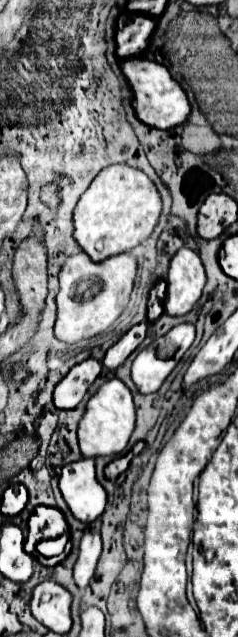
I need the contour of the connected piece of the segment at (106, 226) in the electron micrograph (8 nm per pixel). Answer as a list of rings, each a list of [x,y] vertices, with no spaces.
[[[113,164],[103,168],[87,192],[77,202],[75,220],[75,240],[89,254],[91,260],[99,262],[107,256],[115,256],[139,246],[155,230],[161,216],[161,194],[157,186],[149,180],[145,172],[127,164]]]

